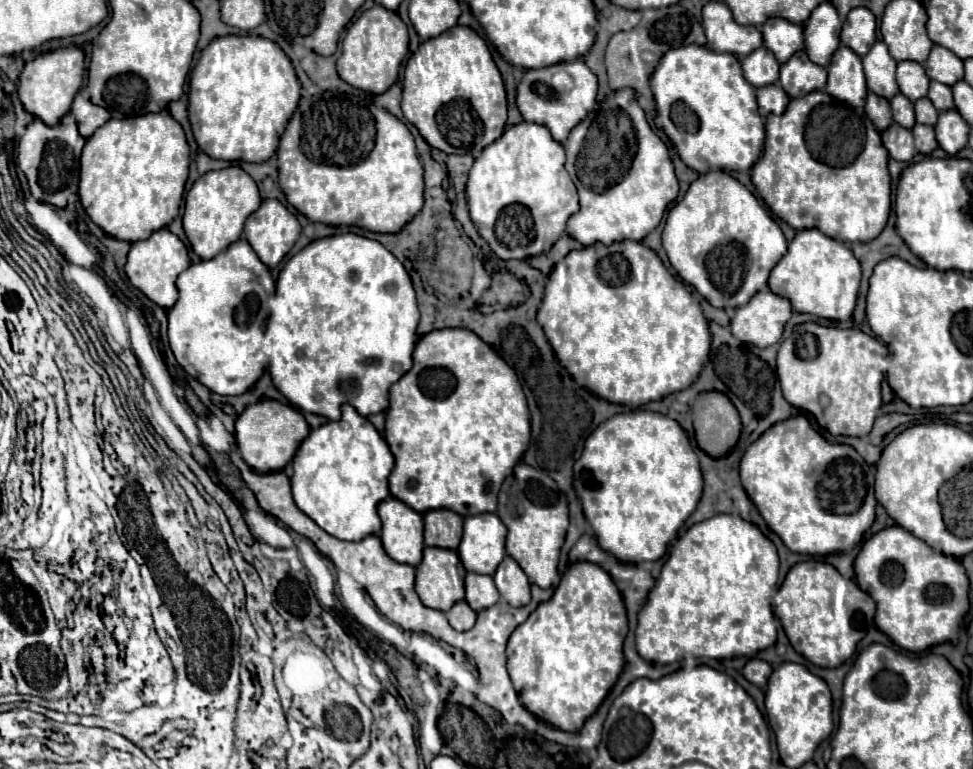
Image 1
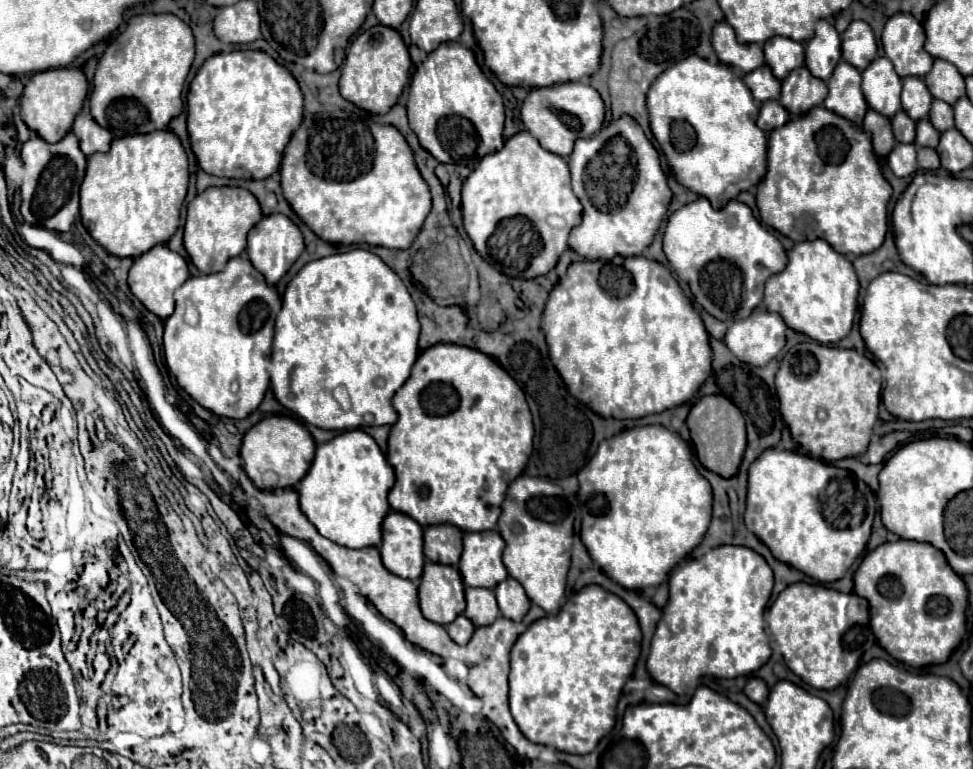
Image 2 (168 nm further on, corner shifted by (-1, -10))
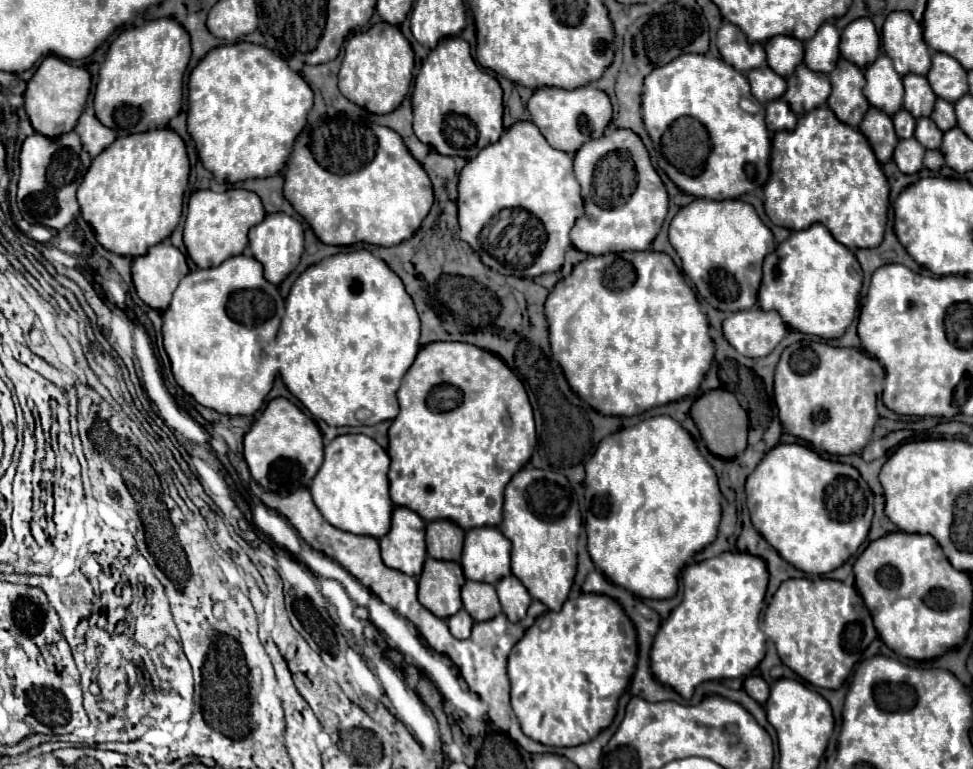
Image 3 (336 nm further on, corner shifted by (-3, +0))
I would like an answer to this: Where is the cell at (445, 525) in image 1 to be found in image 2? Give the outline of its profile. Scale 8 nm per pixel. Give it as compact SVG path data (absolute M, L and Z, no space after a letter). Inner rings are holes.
M437 524L437 526L427 526L425 530L425 556L431 562L437 564L447 564L447 566L457 566L461 558L461 538L463 532L451 524Z

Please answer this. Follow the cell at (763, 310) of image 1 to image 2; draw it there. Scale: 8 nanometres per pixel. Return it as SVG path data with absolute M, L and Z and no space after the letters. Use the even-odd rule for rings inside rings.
M761 306L749 318L737 320L727 328L725 344L745 364L765 366L785 346L785 332L783 318Z

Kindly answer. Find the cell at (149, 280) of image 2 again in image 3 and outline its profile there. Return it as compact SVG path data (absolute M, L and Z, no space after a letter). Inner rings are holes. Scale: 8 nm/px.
M163 240L155 246L149 248L147 254L143 256L137 256L133 258L133 268L131 268L131 274L133 274L133 284L137 288L137 294L139 298L149 304L151 308L159 310L159 312L165 312L169 308L169 302L171 302L171 294L173 290L177 288L179 280L189 272L189 266L187 266L187 258L183 256L183 252L179 248L175 248L169 240Z

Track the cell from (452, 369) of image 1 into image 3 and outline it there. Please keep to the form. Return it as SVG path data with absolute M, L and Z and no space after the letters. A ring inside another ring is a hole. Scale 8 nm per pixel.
M431 342L419 350L413 366L403 376L401 388L397 390L397 400L399 400L401 412L397 414L397 418L389 426L389 448L387 448L389 458L391 458L391 470L389 470L391 500L397 506L405 506L405 508L421 514L421 518L425 518L427 522L451 520L457 526L461 526L463 530L469 530L473 526L499 526L501 524L501 508L503 508L503 490L505 490L509 478L529 462L533 448L537 444L533 410L531 410L529 398L527 398L527 392L525 392L525 386L521 384L521 380L505 366L505 362L499 356L495 356L479 346L465 344L465 342Z

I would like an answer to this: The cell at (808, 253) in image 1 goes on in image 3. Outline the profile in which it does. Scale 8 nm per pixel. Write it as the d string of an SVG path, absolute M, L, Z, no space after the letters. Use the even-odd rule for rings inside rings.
M813 224L807 230L791 232L791 236L785 242L781 242L773 254L765 258L763 280L759 288L759 306L763 310L777 310L781 318L785 318L785 324L791 326L793 330L811 336L821 336L827 340L839 338L855 318L861 284L863 284L863 272L855 254L849 248L841 246L825 226Z

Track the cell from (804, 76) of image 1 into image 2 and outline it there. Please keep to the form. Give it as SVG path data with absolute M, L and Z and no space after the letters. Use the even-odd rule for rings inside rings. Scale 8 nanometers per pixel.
M797 68L783 80L779 104L787 108L791 116L805 116L811 108L821 106L827 96L827 84L813 78L807 68Z

